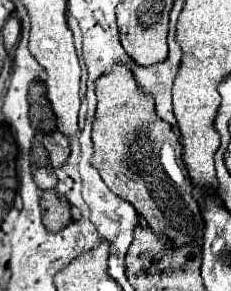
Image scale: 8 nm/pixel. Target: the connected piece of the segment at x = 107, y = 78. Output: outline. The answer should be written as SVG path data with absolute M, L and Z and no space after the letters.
M114 65L114 69L102 75L96 83L98 109L92 125L92 141L94 141L94 167L98 169L104 183L124 201L132 203L134 209L142 215L148 227L158 235L166 237L174 247L184 247L188 243L200 243L200 205L192 195L192 185L182 163L182 145L174 135L172 127L158 119L154 113L154 101L138 91L134 77L126 67Z

